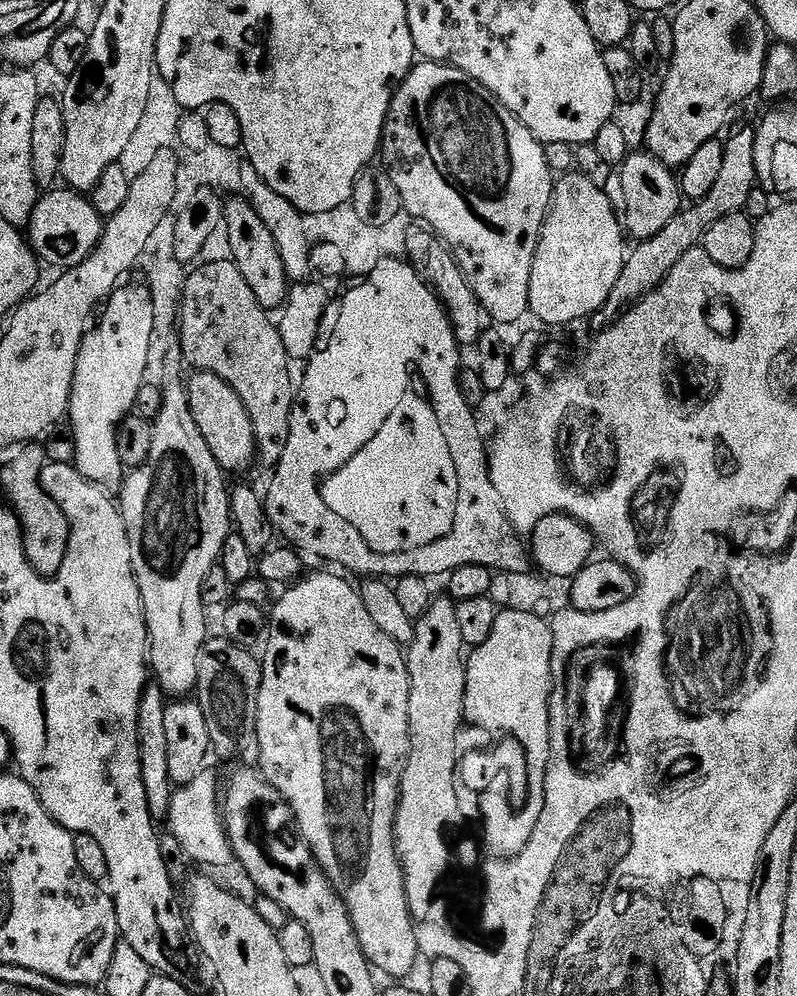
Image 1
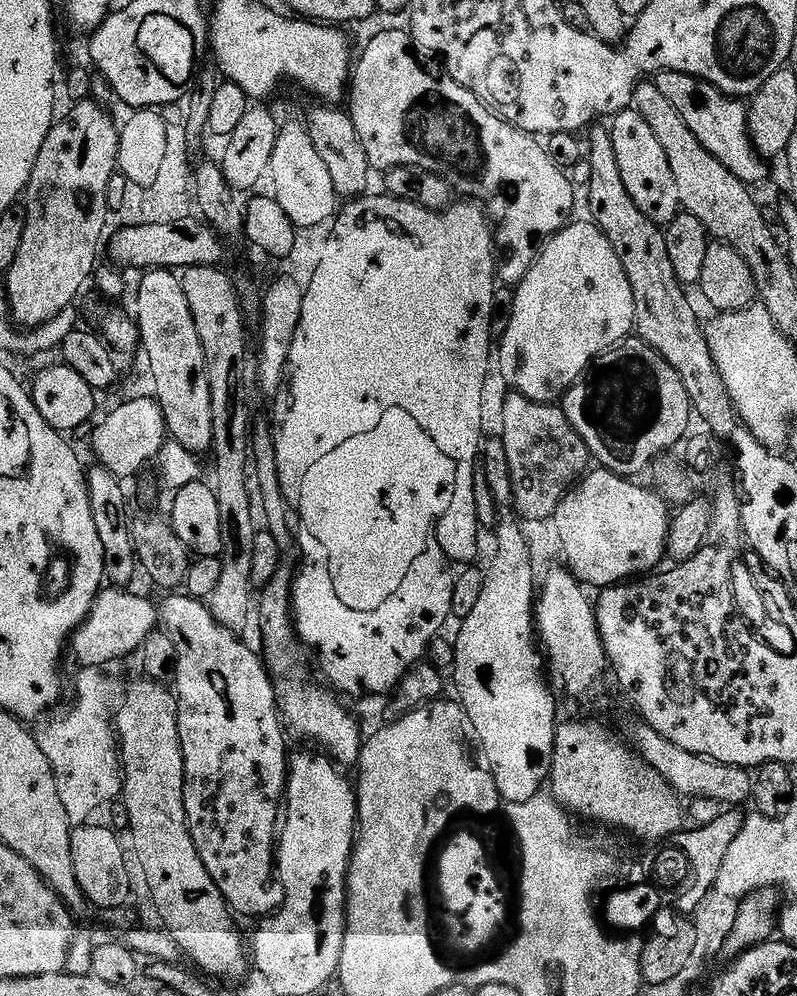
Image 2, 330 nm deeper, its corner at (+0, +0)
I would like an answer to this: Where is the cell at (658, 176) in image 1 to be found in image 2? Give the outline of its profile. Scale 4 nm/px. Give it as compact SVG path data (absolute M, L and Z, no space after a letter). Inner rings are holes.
M634 110L620 112L611 121L610 131L614 142L614 154L618 158L618 170L622 170L622 182L626 182L626 190L630 190L630 198L634 198L634 206L650 218L650 222L666 226L682 209L678 198L678 185L674 182L674 174L670 170L670 162L662 146L650 130L646 118Z

